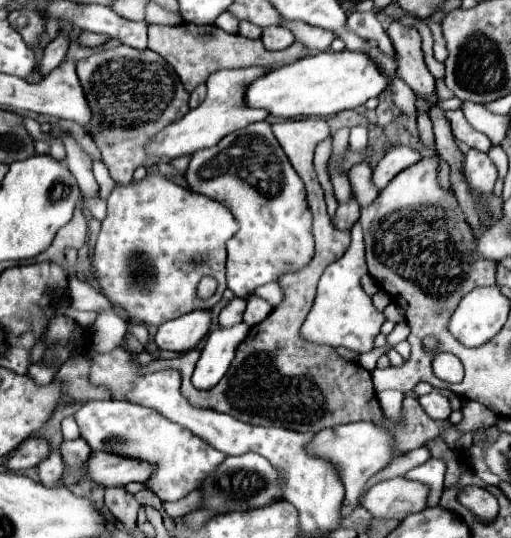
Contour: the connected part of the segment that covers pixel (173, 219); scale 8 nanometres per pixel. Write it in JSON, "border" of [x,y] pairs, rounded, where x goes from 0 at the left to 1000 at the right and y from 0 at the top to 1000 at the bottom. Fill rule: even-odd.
{"border":[[[290,322],[274,336],[223,344],[211,366],[211,396],[184,459],[176,504],[192,522],[196,545],[215,563],[243,574],[254,597],[309,608],[380,574],[415,574],[434,556],[442,537],[442,448],[462,429],[466,414],[434,377],[360,351],[313,322]],[[399,511],[415,511],[427,522],[427,537],[411,556],[387,556],[384,533]]]}

